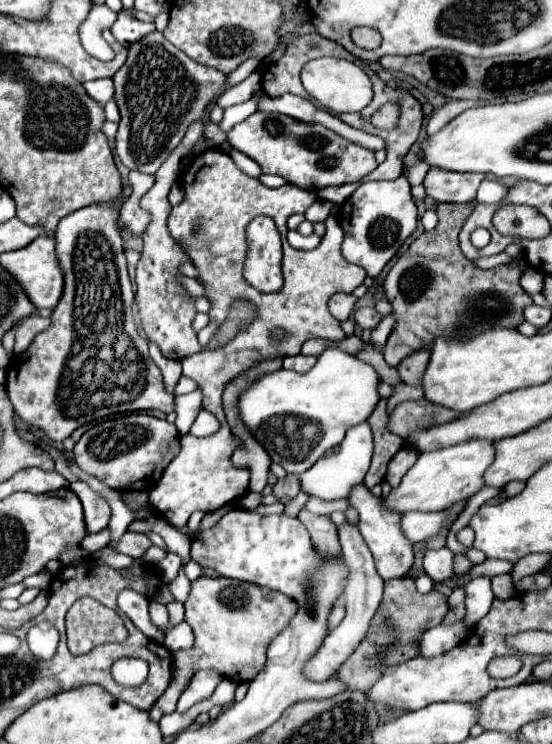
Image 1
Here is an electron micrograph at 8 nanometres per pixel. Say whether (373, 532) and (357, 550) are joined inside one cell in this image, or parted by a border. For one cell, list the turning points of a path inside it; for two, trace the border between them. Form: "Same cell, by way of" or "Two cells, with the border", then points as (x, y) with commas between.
Two cells, with the border (357, 525), (372, 556), (374, 556), (376, 570), (378, 570), (378, 574), (385, 581)

